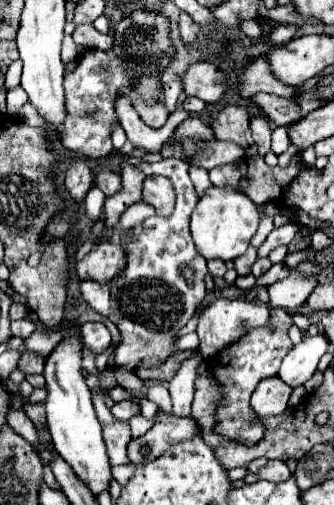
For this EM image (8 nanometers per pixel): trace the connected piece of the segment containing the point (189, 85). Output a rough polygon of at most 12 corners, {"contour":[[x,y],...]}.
{"contour":[[200,61],[180,75],[184,95],[214,103],[224,95],[224,73]]}

